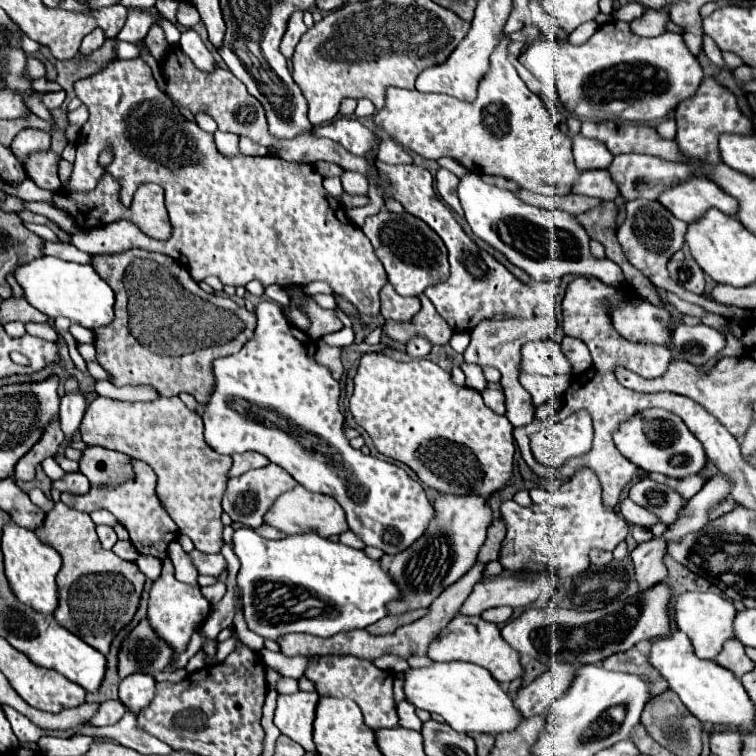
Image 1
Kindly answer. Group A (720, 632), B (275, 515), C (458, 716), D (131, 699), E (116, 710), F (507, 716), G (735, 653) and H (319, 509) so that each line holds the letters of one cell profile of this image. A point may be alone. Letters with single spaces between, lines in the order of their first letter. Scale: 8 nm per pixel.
A
B H
C F
D
E
G

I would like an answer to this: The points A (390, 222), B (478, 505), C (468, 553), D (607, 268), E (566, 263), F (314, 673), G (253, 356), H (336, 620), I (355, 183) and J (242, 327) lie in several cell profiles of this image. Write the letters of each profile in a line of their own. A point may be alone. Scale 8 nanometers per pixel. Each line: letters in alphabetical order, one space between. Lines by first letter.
A
B C
D E
F
G
H
I
J

